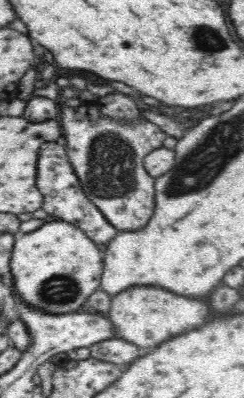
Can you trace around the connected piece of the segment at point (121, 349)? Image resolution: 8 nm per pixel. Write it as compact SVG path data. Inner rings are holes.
M119 338L93 344L89 349L92 359L113 363L122 367L128 366L133 360L137 360L139 356L146 352L146 350L138 348L135 344Z

